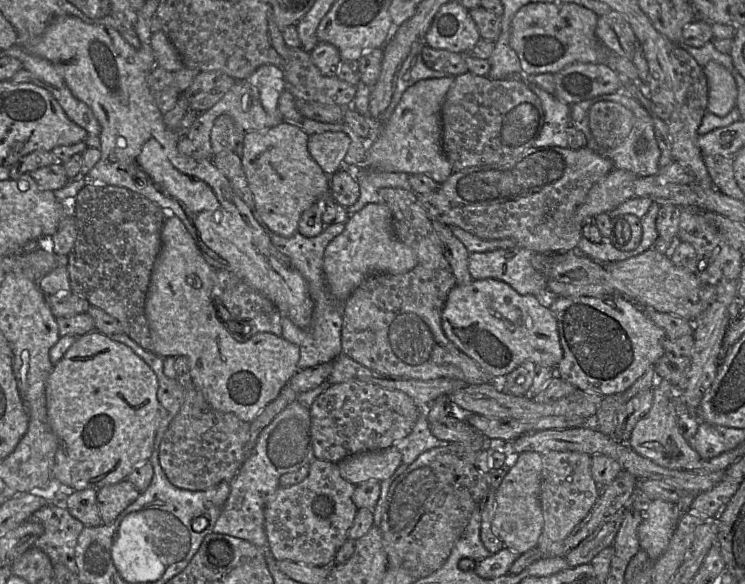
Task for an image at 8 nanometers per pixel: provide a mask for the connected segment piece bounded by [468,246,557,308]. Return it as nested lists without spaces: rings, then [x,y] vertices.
[[[516,246],[508,249],[497,249],[491,252],[470,253],[468,269],[474,280],[493,278],[511,286],[520,295],[536,296],[543,305],[550,307],[552,300],[557,297],[547,288],[546,278],[537,271],[531,261],[536,252]]]

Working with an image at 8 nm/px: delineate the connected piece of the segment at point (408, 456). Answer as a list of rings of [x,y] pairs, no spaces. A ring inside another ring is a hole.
[[[426,411],[421,413],[412,431],[403,439],[394,442],[392,447],[402,455],[402,463],[409,465],[423,452],[435,447],[450,444],[450,442],[437,439],[429,428]]]

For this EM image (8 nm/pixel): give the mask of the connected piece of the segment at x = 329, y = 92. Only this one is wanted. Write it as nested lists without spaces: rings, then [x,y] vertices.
[[[302,48],[287,50],[283,67],[285,89],[297,100],[350,107],[356,95],[356,86],[338,76],[326,76],[313,63],[310,52]]]

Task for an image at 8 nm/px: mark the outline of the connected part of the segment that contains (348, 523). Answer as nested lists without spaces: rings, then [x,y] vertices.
[[[315,458],[308,469],[308,476],[301,483],[279,487],[265,507],[268,550],[277,561],[331,566],[338,549],[348,539],[358,510],[352,500],[356,486],[341,476],[337,463]]]

